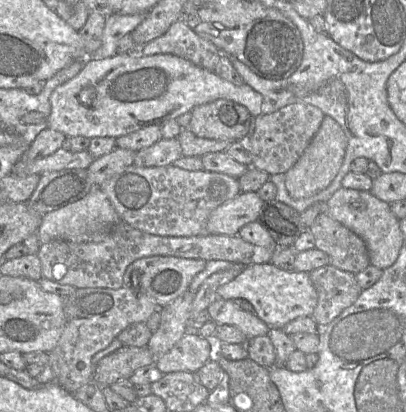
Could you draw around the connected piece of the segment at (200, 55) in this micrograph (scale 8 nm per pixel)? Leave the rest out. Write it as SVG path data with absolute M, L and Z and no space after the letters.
M178 20L171 24L163 35L139 47L136 53L145 56L171 54L214 71L222 52L213 43L196 34L183 21Z

